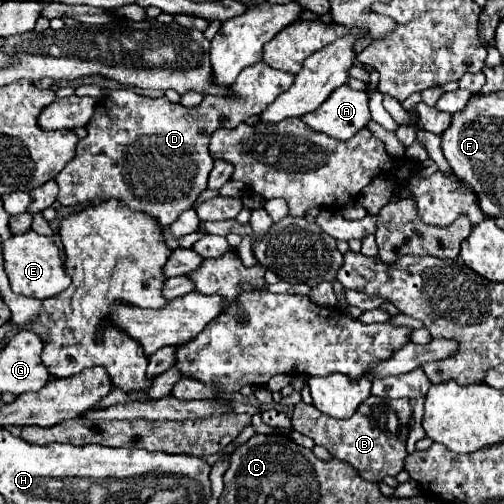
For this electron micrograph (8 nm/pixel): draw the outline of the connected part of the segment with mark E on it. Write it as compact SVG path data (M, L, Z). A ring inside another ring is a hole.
M27 231L25 235L13 235L11 239L3 241L3 257L5 257L5 273L9 277L13 293L17 295L35 297L43 301L53 295L59 295L61 291L65 291L65 287L71 285L71 279L65 273L65 265L61 261L57 245L49 237L37 235L35 231Z

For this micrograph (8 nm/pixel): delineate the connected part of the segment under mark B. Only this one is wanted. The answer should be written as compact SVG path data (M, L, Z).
M369 397L361 403L357 413L351 419L333 419L325 413L319 413L317 407L299 403L293 411L293 429L311 437L315 445L323 445L335 459L347 461L349 465L357 467L357 473L367 481L379 483L385 475L395 477L403 469L403 461L407 457L407 435L409 435L409 419L413 415L411 401L405 399L381 399Z

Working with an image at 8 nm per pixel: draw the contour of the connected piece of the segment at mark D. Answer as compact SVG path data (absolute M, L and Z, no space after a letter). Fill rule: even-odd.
M259 61L247 69L243 69L237 81L231 87L231 95L227 97L211 97L207 95L203 103L195 109L187 109L179 103L171 103L167 97L143 97L133 93L131 89L111 91L107 97L97 101L97 109L93 119L89 121L87 137L77 143L77 155L67 167L55 177L59 185L57 201L61 205L79 205L79 203L99 203L107 199L117 199L129 205L133 211L143 211L159 219L163 227L169 227L177 217L191 209L197 197L207 189L207 177L213 169L213 157L209 153L211 135L223 127L233 129L239 123L247 121L251 115L261 115L267 105L277 99L283 91L293 85L295 75L271 69L267 63Z

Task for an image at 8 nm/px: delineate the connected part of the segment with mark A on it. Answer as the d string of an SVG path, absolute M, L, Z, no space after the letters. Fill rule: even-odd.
M347 85L335 89L329 99L313 113L301 117L313 131L325 133L333 139L347 141L361 127L371 121L369 95L365 91L355 91Z

